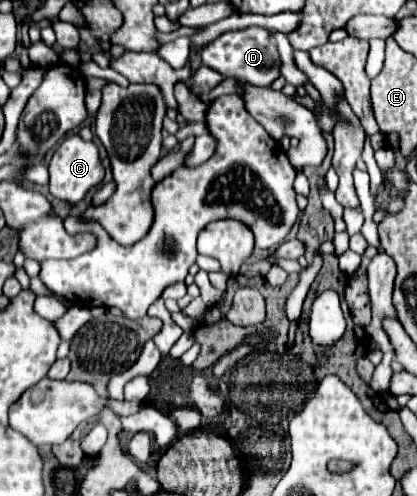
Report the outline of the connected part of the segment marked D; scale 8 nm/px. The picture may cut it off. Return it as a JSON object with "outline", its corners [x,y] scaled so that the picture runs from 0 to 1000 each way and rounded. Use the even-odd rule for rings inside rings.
{"outline":[[[590,54],[590,58],[532,67],[523,79],[513,79],[504,91],[489,95],[484,127],[523,143],[532,155],[566,155],[595,167],[614,167],[614,175],[643,175],[652,163],[662,163],[676,151],[667,95],[647,63],[633,54]]]}

